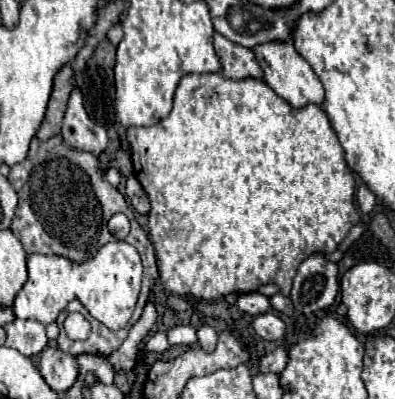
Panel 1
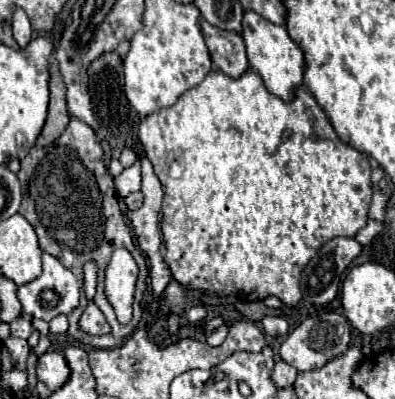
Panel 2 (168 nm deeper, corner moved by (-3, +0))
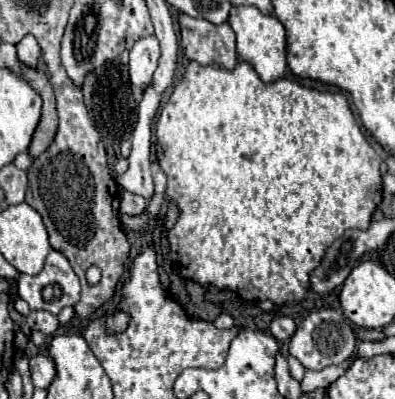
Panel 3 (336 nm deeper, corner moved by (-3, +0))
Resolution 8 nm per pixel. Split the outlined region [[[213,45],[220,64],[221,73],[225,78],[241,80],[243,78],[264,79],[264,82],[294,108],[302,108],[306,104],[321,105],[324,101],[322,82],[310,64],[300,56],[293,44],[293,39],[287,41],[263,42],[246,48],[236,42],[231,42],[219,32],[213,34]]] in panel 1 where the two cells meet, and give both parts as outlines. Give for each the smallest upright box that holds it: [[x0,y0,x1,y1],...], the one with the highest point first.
[[213,32,263,80],[251,39,324,108]]

